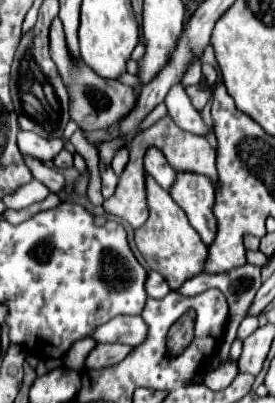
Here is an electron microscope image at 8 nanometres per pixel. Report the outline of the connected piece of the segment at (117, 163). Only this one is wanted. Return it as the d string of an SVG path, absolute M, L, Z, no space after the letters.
M124 145L124 147L120 147L118 151L114 151L114 159L112 159L112 169L114 169L114 171L118 171L118 175L120 175L120 173L124 171L126 163L128 163L128 147Z

